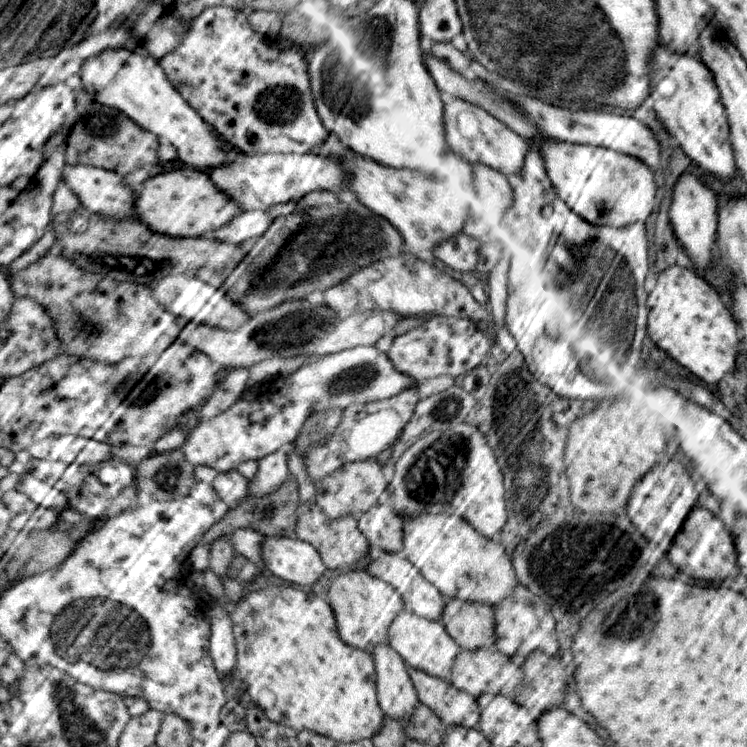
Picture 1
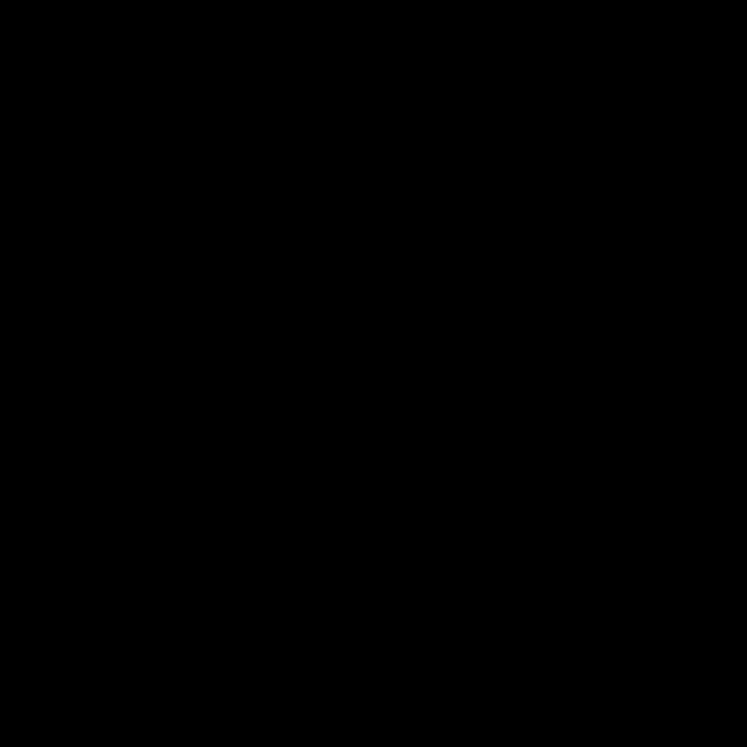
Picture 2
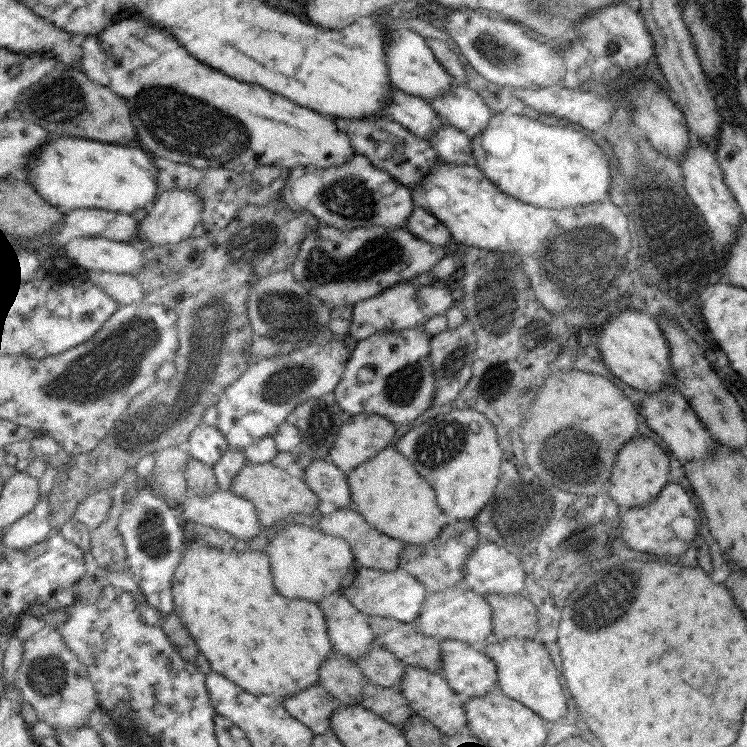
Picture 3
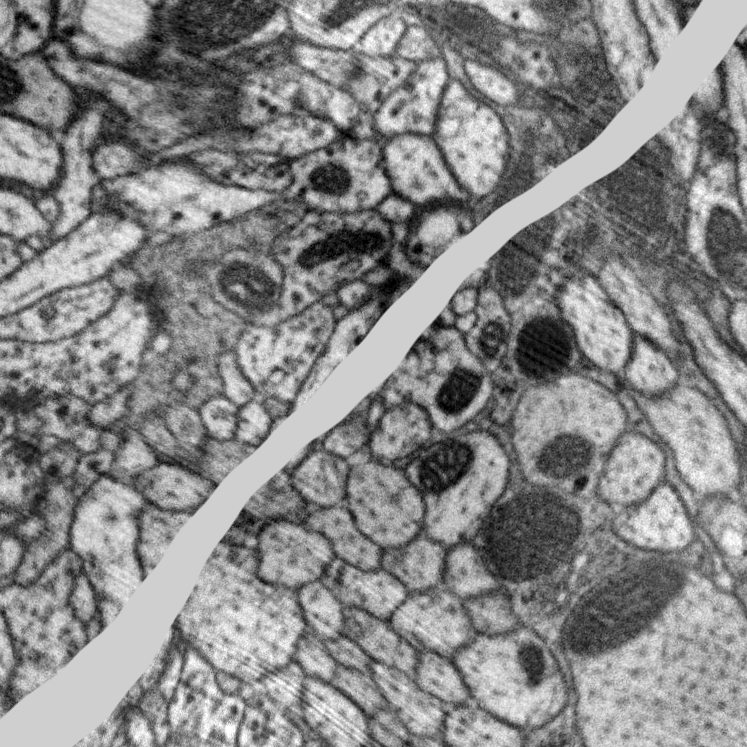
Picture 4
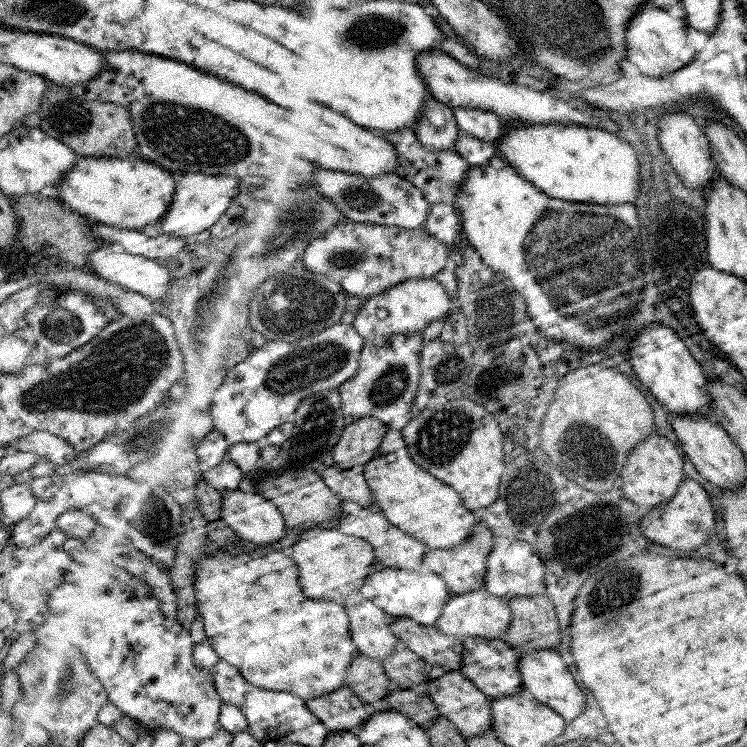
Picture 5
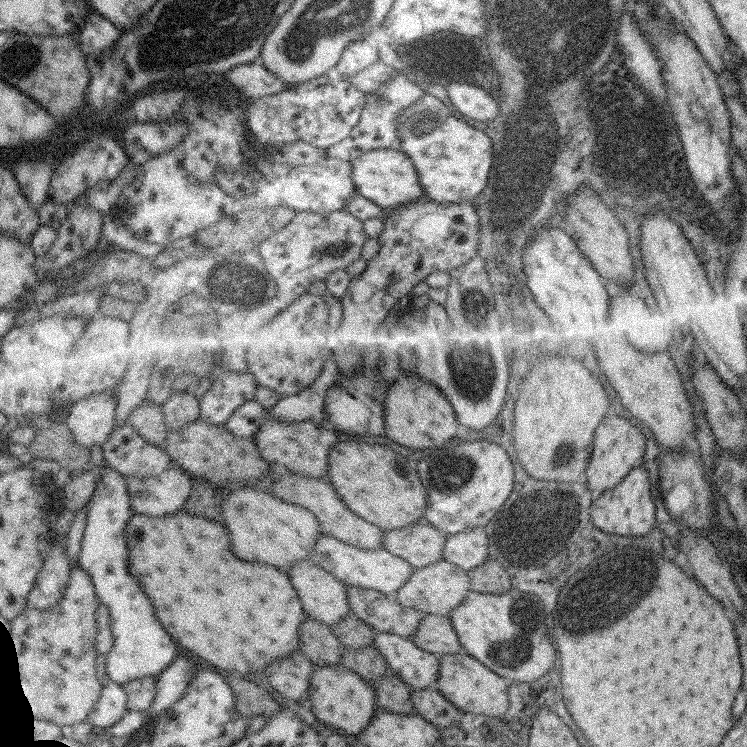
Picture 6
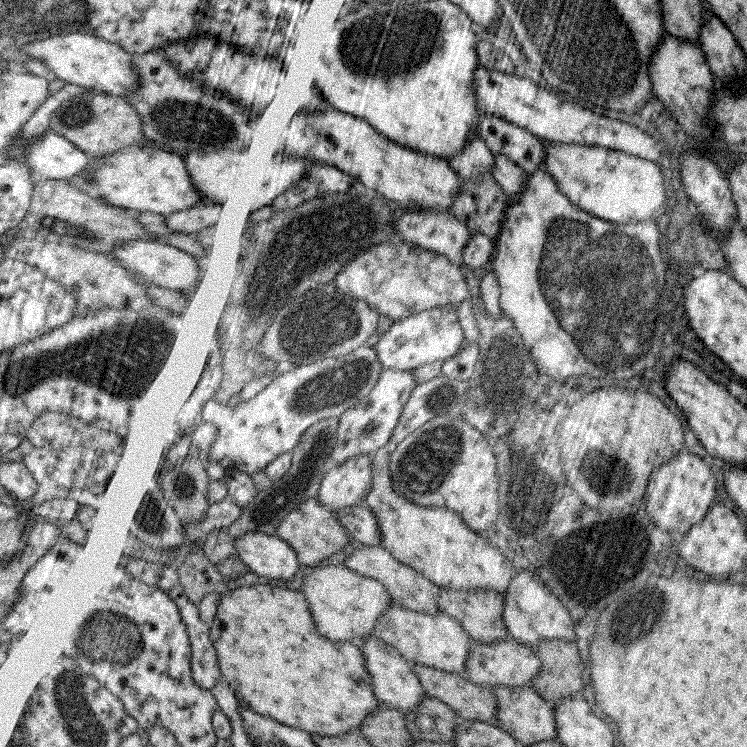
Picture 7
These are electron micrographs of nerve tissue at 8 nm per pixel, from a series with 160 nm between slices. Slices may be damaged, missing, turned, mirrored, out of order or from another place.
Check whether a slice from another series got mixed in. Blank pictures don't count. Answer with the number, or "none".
none

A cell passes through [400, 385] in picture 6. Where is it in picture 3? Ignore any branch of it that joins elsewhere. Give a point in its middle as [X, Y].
[363, 438]

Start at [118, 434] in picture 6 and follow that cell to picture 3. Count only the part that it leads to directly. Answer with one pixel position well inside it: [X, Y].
[96, 510]

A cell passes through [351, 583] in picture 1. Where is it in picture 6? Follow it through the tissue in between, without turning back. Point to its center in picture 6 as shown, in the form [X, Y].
[264, 527]

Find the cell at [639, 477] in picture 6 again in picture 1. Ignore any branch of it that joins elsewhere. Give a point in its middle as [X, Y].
[701, 548]

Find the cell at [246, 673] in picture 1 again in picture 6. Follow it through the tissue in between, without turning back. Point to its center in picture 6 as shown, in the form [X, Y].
[240, 618]

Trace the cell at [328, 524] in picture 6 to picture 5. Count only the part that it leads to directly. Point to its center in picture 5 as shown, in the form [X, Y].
[395, 549]

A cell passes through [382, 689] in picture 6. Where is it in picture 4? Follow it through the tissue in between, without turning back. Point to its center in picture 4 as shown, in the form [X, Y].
[388, 730]

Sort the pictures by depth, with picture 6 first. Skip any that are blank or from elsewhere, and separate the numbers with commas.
6, 4, 3, 5, 7, 1

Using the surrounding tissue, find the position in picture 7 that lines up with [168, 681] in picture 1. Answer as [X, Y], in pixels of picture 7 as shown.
[164, 687]

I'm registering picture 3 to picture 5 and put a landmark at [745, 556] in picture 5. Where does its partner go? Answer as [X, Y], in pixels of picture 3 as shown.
[742, 565]

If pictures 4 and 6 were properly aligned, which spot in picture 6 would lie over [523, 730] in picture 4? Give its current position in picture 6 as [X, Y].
[519, 688]

